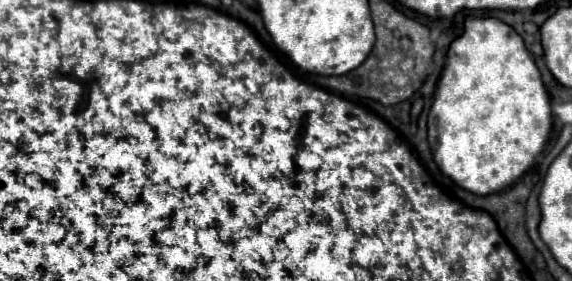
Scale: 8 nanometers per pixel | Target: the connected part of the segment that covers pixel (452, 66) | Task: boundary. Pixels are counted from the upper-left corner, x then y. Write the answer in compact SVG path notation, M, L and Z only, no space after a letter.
M467 18L463 34L453 40L429 112L429 146L439 170L467 192L489 196L519 180L544 150L553 127L551 99L539 68L521 36L497 18Z

